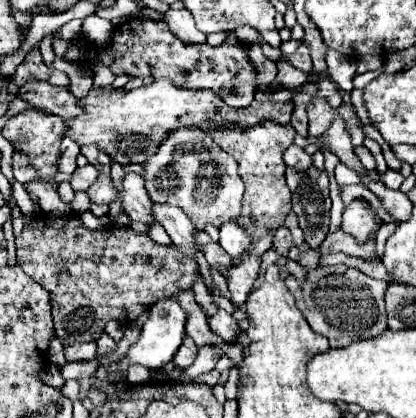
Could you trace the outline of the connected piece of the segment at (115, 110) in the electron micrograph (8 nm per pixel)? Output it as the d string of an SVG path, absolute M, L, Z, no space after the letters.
M170 79L154 81L146 89L134 89L130 93L122 93L118 89L92 89L84 99L78 103L84 111L74 119L66 119L64 135L74 139L80 147L84 145L98 145L106 151L116 163L130 165L130 163L144 163L150 155L156 153L160 139L184 125L194 125L208 121L216 123L216 127L228 127L228 123L236 123L238 127L252 127L262 123L264 119L272 119L276 123L290 123L290 115L294 111L292 101L278 101L278 103L254 103L246 109L232 109L222 103L222 99L212 91L194 91L194 89L178 89L172 85Z

